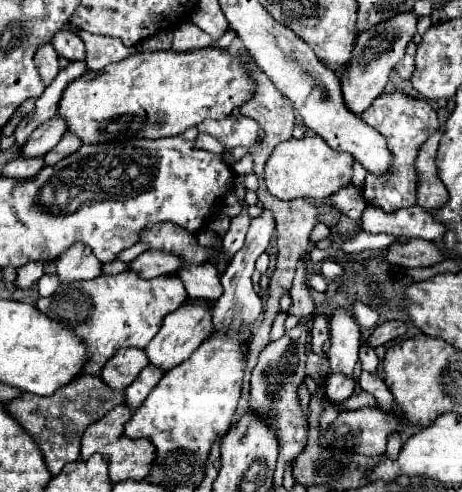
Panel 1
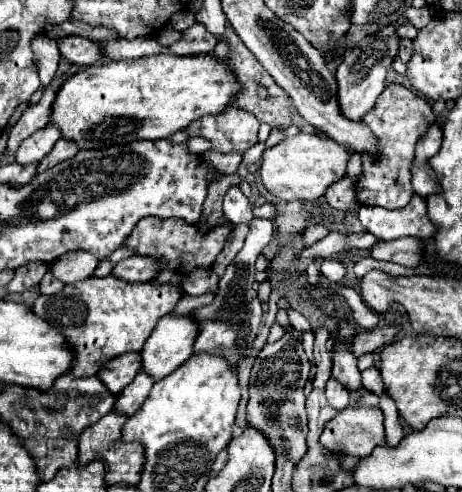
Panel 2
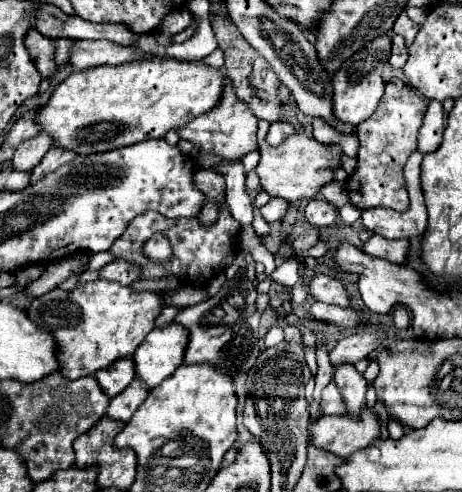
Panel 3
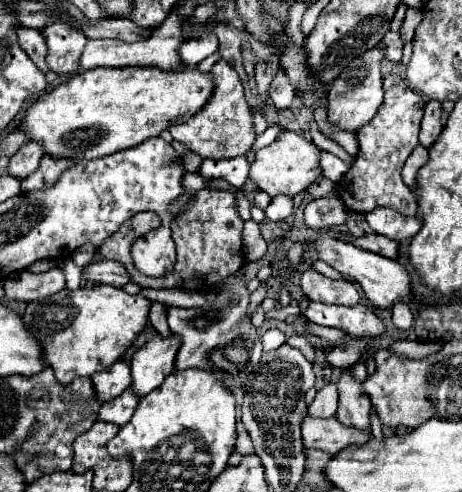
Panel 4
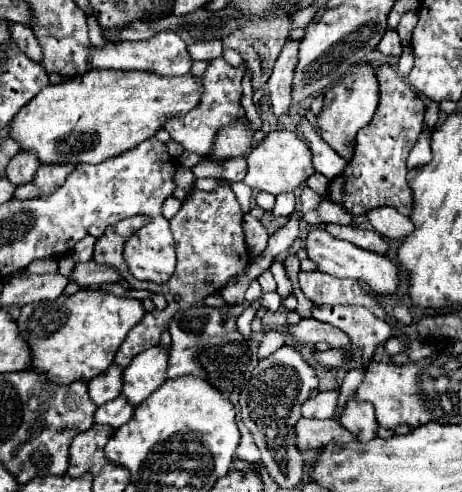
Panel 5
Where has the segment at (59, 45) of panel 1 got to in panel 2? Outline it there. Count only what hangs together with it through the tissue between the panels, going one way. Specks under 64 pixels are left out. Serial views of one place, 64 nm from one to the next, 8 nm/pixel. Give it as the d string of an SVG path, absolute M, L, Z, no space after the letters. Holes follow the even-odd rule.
M68 36L68 38L60 38L60 54L66 56L72 64L86 68L98 62L106 62L106 56L102 52L102 44L92 42L88 38L80 38L80 36Z

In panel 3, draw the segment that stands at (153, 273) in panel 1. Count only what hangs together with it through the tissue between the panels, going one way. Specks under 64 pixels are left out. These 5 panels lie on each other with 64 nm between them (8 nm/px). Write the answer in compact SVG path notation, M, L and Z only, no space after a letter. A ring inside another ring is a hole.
M114 260L114 262L108 262L104 268L100 268L98 274L102 280L110 280L110 282L118 282L122 286L128 286L134 280L138 280L140 268L134 264L128 264L126 260Z

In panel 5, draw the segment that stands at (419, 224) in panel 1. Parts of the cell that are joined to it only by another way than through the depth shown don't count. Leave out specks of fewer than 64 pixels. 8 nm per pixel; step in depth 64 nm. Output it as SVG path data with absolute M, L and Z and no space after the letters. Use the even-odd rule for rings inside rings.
M428 124L422 126L422 134L418 138L418 142L414 144L412 152L410 152L410 158L408 158L408 168L414 168L414 166L422 166L426 164L430 158L432 158L432 152L430 152L430 136L432 136L432 128ZM391 206L378 207L366 214L376 232L388 238L404 238L406 232L412 232L412 222Z

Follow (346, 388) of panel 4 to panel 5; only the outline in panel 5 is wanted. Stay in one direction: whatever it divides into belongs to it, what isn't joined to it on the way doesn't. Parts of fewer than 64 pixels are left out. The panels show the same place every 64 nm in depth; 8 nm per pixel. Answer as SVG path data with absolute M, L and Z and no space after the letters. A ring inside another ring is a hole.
M352 398L340 424L346 430L350 430L360 442L370 442L376 438L378 424L376 424L376 414L372 412L372 404L356 404L356 398Z

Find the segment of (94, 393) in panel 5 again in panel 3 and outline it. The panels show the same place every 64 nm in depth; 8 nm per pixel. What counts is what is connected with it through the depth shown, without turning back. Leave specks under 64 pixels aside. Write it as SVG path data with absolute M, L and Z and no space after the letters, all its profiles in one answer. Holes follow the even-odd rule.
M132 356L130 358L122 358L116 360L116 364L100 370L94 374L94 378L98 380L102 392L108 398L114 398L116 394L120 394L132 380L134 380L134 372L132 372Z

